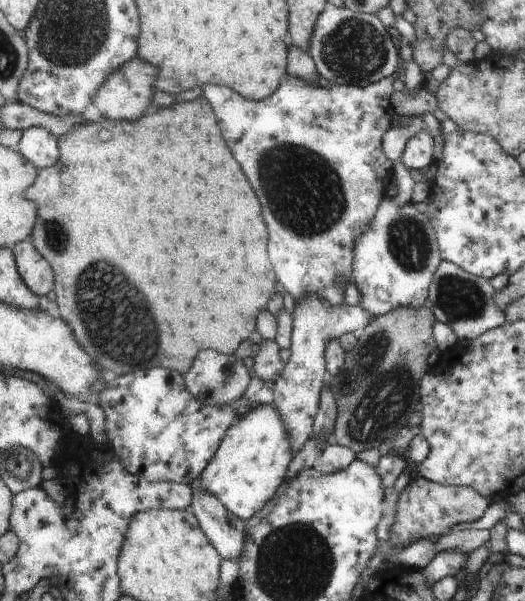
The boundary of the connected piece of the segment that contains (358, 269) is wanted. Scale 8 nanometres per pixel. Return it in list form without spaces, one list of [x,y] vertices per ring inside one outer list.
[[[393,198],[380,202],[375,216],[368,225],[361,229],[360,236],[356,238],[355,264],[352,266],[353,283],[361,293],[361,305],[369,315],[371,321],[397,307],[417,307],[426,304],[432,276],[442,261],[436,230],[425,213],[415,209],[413,202],[398,206]]]

